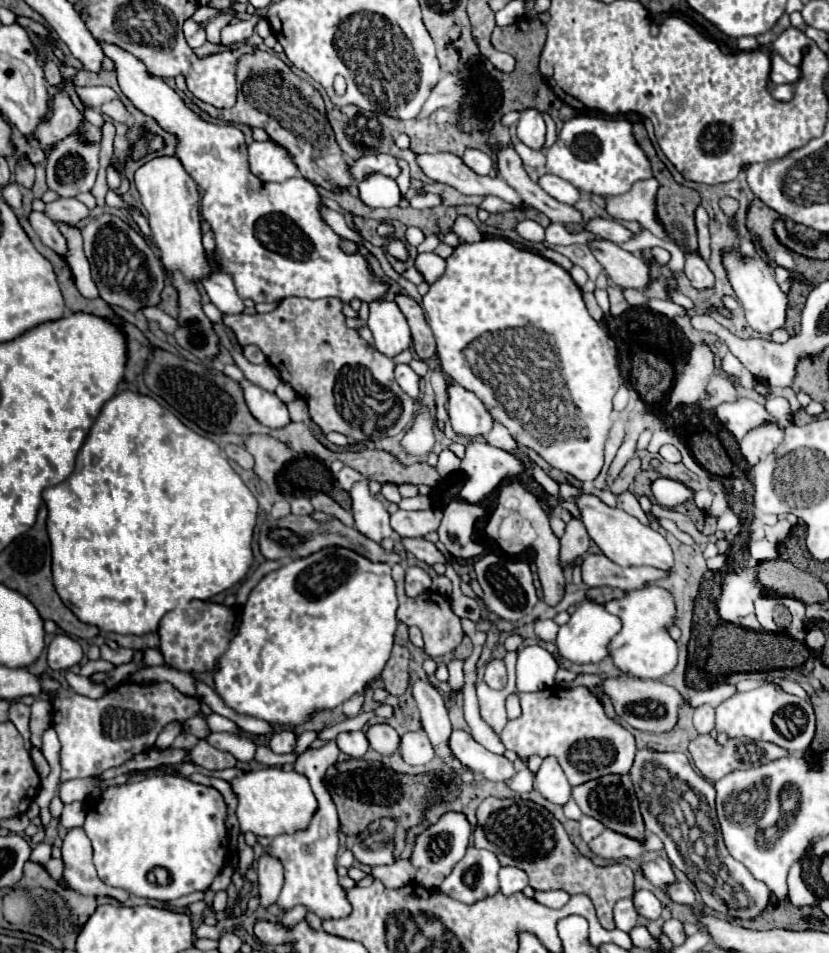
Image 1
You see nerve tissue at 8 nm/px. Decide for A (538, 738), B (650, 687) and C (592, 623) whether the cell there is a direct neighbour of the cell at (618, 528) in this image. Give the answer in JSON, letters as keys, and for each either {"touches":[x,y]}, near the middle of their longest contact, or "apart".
{"A":"apart","B":"apart","C":"apart"}

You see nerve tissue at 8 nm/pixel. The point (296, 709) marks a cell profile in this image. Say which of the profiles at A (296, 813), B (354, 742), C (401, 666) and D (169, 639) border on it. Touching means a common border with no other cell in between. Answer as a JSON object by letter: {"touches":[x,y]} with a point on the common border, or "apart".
{"A":"apart","B":"apart","C":{"touches":[391,649]},"D":{"touches":[230,641]}}

